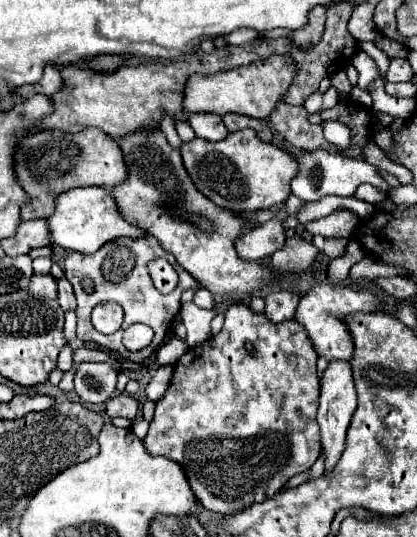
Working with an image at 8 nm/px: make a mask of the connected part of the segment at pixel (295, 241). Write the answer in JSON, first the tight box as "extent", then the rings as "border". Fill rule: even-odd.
{"extent":[272,234,318,274],"border":[[[296,234],[296,236],[288,238],[280,250],[276,250],[272,254],[272,270],[278,274],[302,272],[314,262],[316,254],[318,254],[318,250],[308,240],[304,240],[302,236]]]}

